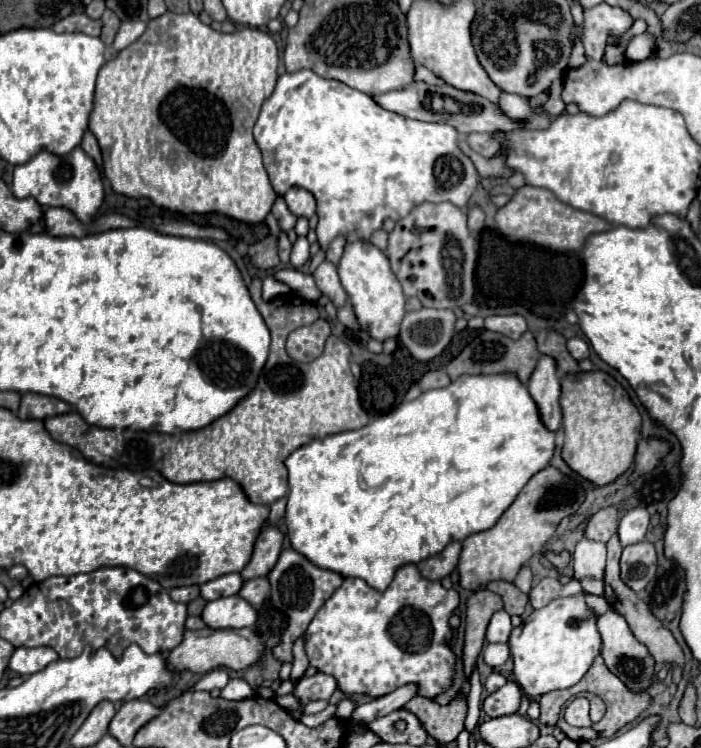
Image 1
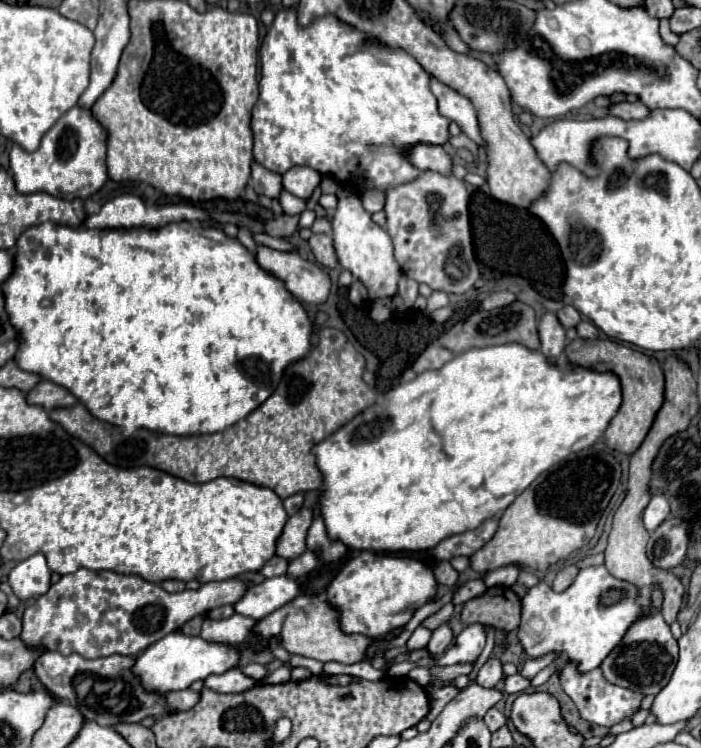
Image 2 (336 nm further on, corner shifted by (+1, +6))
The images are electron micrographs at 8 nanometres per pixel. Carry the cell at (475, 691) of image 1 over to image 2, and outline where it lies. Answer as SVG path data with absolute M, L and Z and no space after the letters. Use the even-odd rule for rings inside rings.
M490 708L490 710L486 712L486 716L484 716L484 722L486 722L486 726L488 726L490 732L496 732L496 730L500 730L502 726L506 726L506 716L504 716L500 710Z

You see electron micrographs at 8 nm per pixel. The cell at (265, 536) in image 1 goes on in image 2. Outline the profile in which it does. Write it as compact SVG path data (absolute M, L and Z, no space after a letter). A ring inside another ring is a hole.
M302 508L288 518L282 534L276 540L276 556L292 560L298 554L306 552L306 530L312 522L312 510Z

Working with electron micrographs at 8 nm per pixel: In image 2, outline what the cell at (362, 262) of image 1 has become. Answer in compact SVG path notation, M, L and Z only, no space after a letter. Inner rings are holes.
M346 196L338 200L338 208L334 210L332 218L332 230L334 230L332 238L340 266L350 270L352 276L366 286L372 300L394 298L398 292L398 280L402 272L398 262L394 260L394 248L390 236L386 234L384 228L372 222L370 214L364 210L358 196Z

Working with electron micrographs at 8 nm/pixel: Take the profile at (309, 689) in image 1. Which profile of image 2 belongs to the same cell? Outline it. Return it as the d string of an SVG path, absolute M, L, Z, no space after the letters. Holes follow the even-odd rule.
M418 626L418 628L412 632L412 636L408 638L408 644L406 644L408 652L416 652L416 650L422 650L422 648L426 648L426 644L428 644L430 636L432 636L432 632L430 632L428 628L424 628L424 626Z

